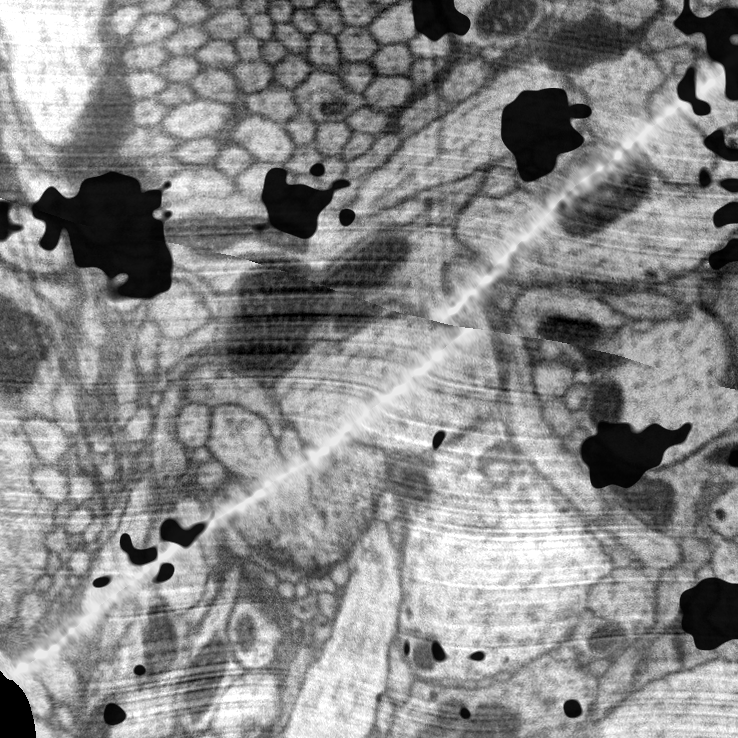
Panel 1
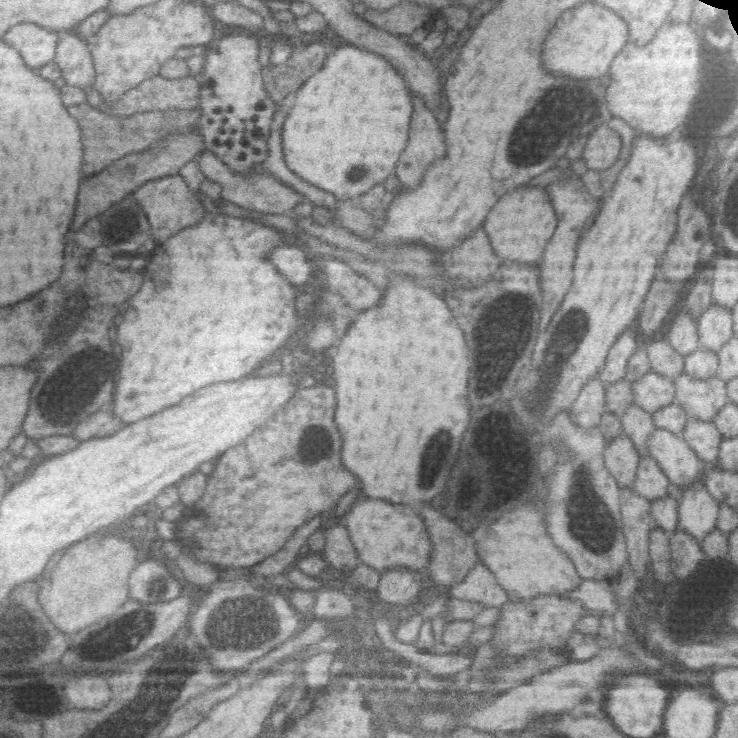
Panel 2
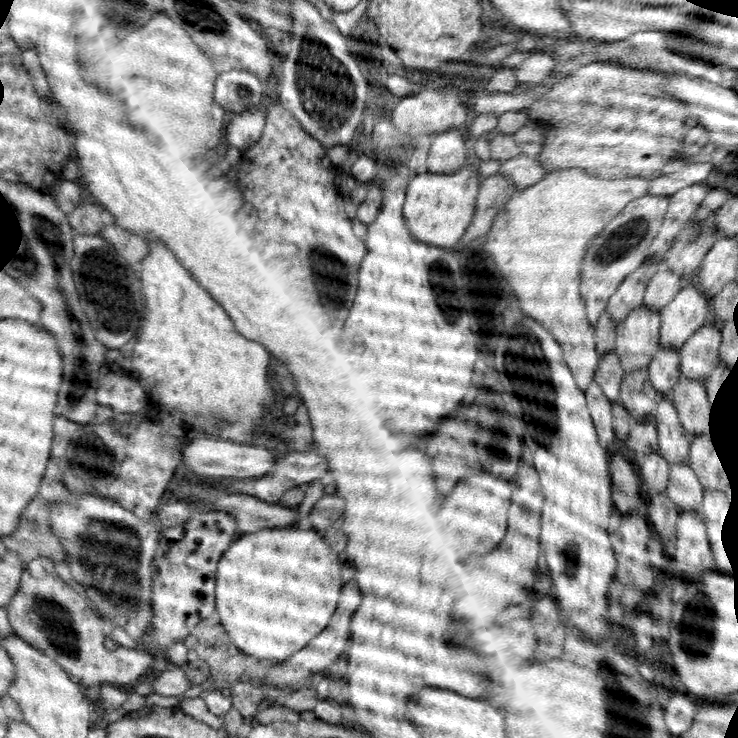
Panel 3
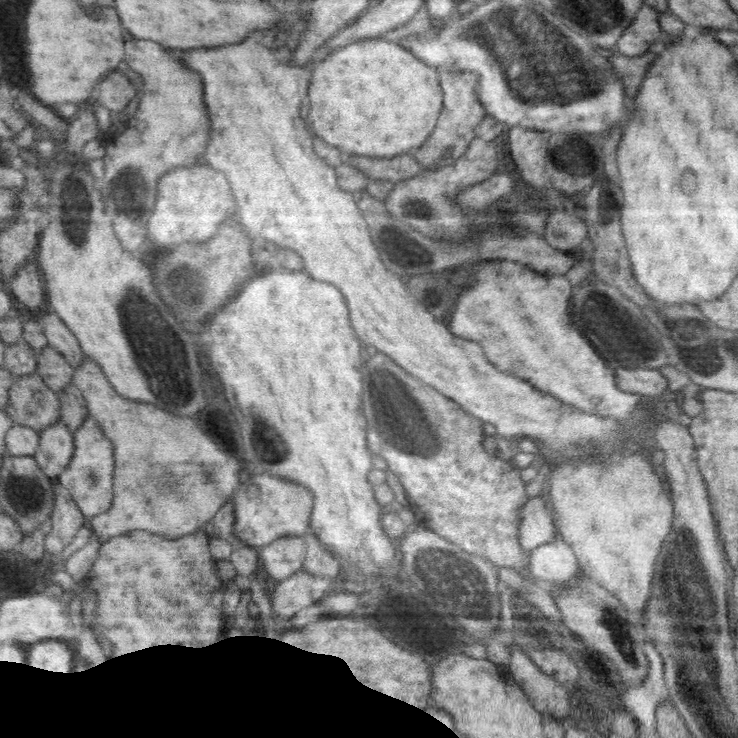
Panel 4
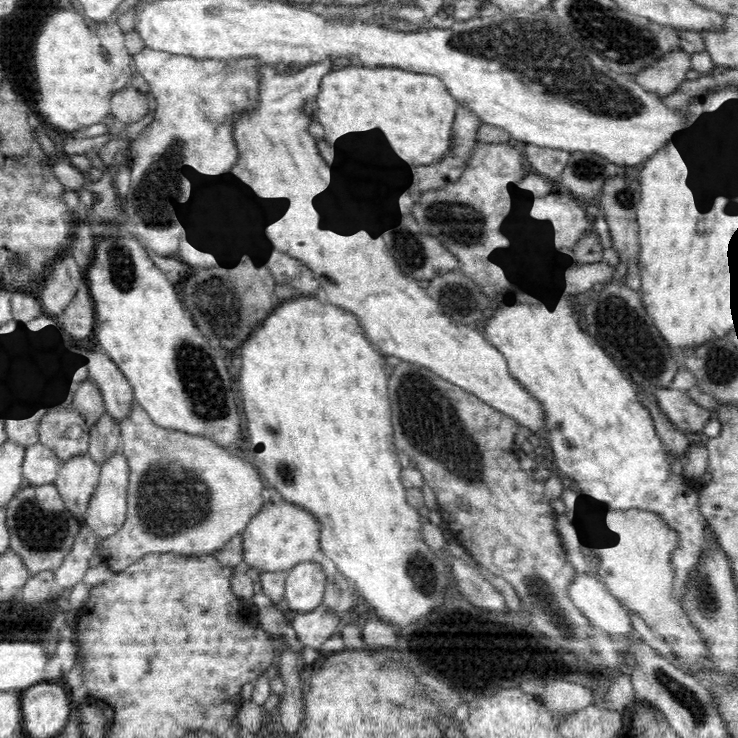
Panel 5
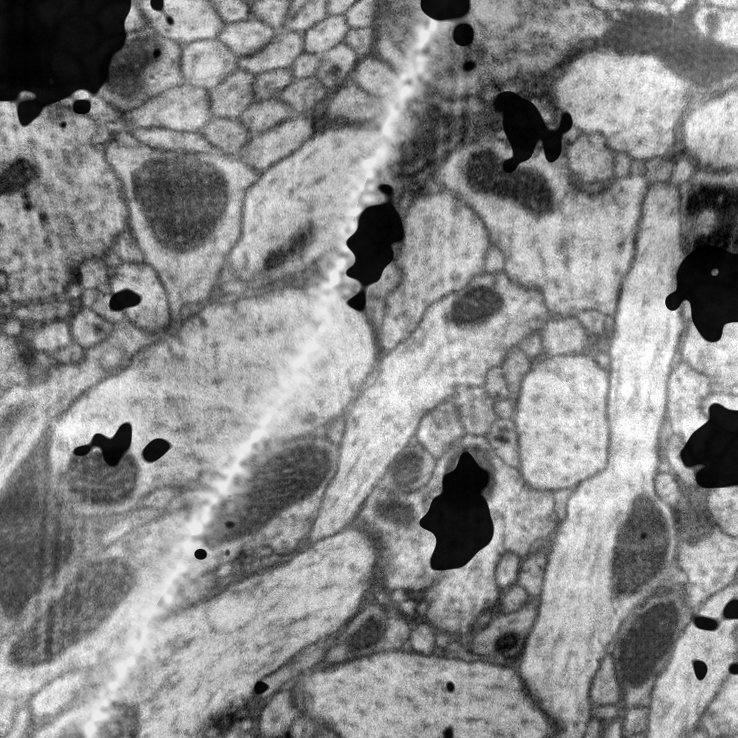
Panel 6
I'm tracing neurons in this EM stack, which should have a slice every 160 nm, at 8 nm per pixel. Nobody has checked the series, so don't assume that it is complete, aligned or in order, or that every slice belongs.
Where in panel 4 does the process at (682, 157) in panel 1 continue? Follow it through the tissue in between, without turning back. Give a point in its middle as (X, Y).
(179, 12)

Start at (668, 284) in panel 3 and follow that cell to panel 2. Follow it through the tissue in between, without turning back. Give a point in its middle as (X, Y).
(650, 483)

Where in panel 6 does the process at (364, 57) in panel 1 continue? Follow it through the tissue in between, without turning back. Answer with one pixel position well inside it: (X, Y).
(307, 10)

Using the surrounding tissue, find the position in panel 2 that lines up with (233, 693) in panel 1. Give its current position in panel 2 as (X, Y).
(114, 595)

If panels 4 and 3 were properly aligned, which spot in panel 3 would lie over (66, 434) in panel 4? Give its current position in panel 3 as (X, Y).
(626, 280)

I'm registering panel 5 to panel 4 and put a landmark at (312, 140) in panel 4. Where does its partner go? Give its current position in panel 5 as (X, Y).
(322, 143)

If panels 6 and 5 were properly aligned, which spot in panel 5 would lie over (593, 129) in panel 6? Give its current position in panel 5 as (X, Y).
(113, 110)

